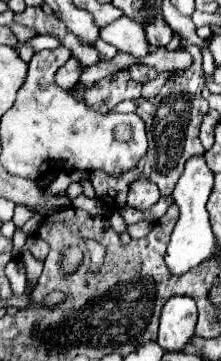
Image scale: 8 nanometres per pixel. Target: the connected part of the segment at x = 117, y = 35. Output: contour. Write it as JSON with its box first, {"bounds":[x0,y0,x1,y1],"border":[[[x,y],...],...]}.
{"bounds":[101,16,151,58],"border":[[[127,16],[101,28],[101,38],[105,42],[113,44],[117,50],[129,52],[135,58],[145,58],[151,52],[151,46],[147,42],[143,26]]]}

